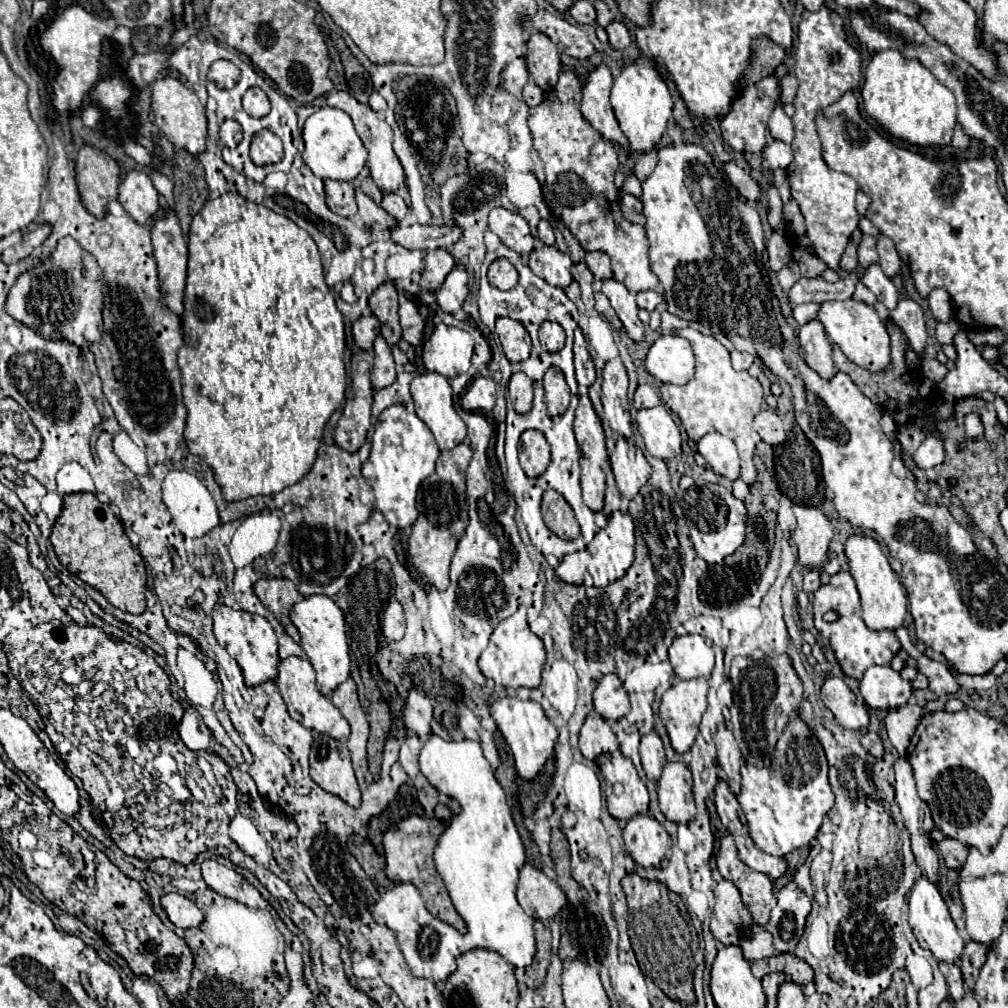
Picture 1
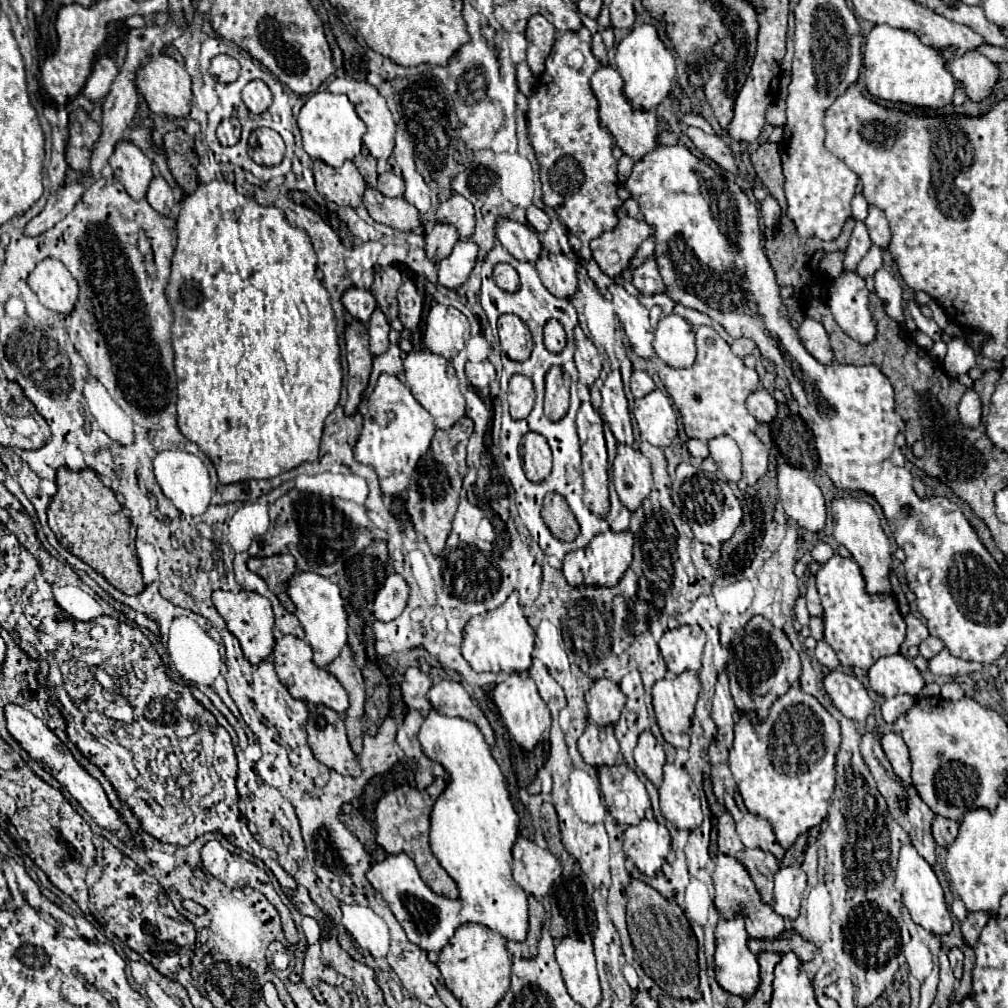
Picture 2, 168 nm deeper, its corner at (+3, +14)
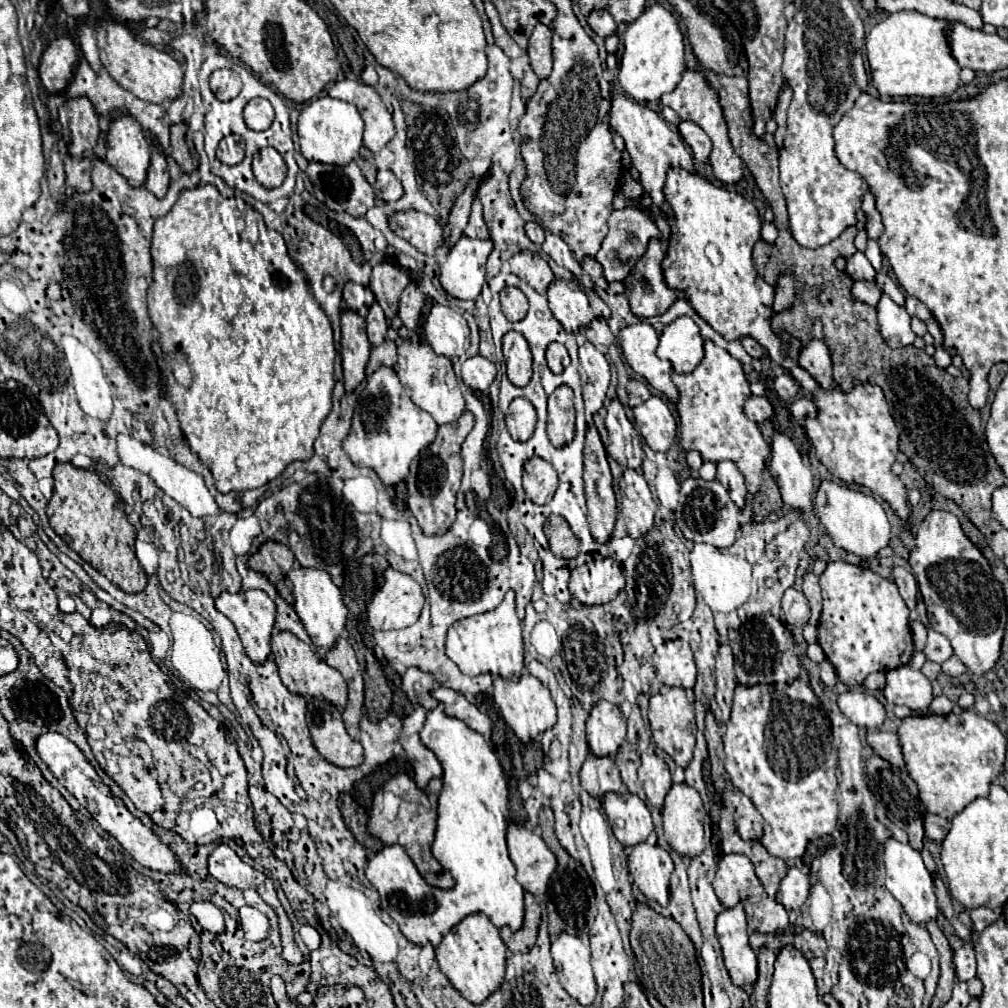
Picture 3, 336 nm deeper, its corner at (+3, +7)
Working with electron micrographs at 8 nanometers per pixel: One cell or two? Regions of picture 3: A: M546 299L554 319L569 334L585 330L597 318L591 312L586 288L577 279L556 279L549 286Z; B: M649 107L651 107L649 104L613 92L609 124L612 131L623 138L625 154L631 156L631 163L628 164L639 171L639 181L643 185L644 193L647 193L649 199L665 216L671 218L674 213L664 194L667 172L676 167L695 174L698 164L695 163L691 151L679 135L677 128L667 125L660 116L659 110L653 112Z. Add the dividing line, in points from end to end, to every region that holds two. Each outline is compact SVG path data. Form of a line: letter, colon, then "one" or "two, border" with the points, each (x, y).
A: one
B: one

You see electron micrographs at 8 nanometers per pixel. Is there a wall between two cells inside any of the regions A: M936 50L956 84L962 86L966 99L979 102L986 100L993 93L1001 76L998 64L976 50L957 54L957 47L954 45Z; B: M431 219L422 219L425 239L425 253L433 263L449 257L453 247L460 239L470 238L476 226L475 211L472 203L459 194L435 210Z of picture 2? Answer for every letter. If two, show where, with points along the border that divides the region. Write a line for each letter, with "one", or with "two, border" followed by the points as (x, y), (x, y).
A: one
B: two, border (424, 229), (429, 225), (445, 222), (450, 224), (461, 238)

